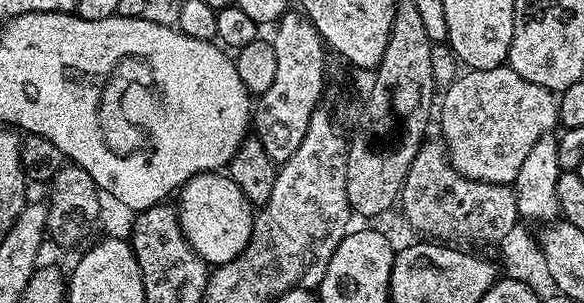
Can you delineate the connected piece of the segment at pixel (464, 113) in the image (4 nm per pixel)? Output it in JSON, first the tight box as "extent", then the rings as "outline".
{"extent":[437,65,559,185],"outline":[[[502,65],[484,71],[467,69],[442,92],[441,102],[437,107],[437,123],[438,119],[439,127],[443,130],[441,139],[446,146],[447,157],[457,173],[477,181],[511,185],[514,184],[525,157],[529,157],[529,149],[533,149],[537,141],[548,138],[552,134],[551,130],[557,127],[559,101],[556,92],[541,85],[533,85],[533,81],[525,81],[525,77],[518,75],[512,67]]]}

